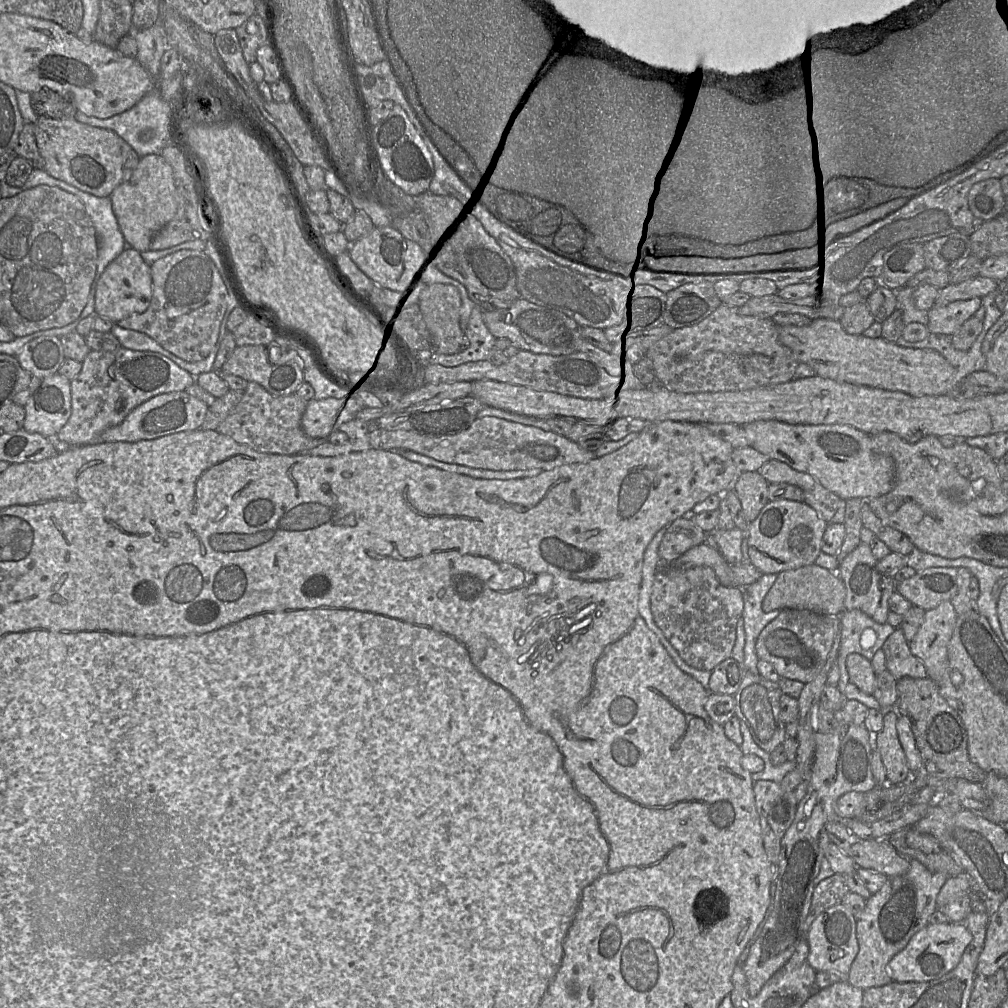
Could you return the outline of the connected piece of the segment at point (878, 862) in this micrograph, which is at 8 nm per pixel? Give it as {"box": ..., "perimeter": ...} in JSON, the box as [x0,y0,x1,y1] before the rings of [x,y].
{"box":[825,820,909,877],"perimeter":[[[844,820],[828,822],[825,829],[830,841],[850,856],[857,867],[888,877],[903,875],[909,869],[909,858],[900,854],[887,839],[864,840],[851,832]]]}

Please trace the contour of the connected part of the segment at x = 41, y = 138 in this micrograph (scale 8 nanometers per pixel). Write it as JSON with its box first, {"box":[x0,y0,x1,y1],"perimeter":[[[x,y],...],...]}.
{"box":[35,116,140,197],"perimeter":[[[39,116],[35,122],[36,143],[44,159],[44,170],[52,177],[97,197],[109,197],[113,190],[129,179],[140,156],[118,134],[73,119]]]}

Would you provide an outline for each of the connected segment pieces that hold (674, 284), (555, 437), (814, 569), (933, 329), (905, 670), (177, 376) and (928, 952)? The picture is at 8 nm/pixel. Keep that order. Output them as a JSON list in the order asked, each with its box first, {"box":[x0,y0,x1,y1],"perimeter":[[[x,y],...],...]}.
[{"box":[636,269,731,293],"perimeter":[[[636,269],[636,277],[645,280],[645,284],[654,286],[664,293],[687,283],[702,281],[716,282],[727,279],[731,274],[681,274],[670,272],[655,272],[648,269]]]},{"box":[299,417,596,471],"perimeter":[[[496,417],[477,418],[473,424],[465,431],[446,437],[428,437],[411,431],[385,431],[377,428],[370,436],[365,439],[355,441],[346,447],[327,445],[310,452],[300,452],[299,454],[310,454],[318,457],[344,458],[355,456],[368,451],[390,451],[397,452],[402,456],[402,452],[413,451],[421,455],[433,458],[437,461],[467,466],[478,469],[488,469],[495,471],[509,470],[529,470],[539,468],[543,471],[552,470],[564,464],[585,463],[596,458],[595,451],[581,448],[577,442],[571,441],[566,436],[559,435],[552,431],[544,431],[540,428],[528,426],[516,422],[507,421]]]},{"box":[762,563,846,617],"perimeter":[[[814,563],[779,573],[763,600],[762,609],[764,612],[782,609],[807,609],[823,615],[839,617],[846,611],[845,597],[846,588],[838,574]]]},{"box":[927,298,982,335],"perimeter":[[[982,298],[954,301],[946,305],[935,304],[929,311],[927,328],[930,334],[955,335],[964,322],[975,315],[982,305]]]},{"box":[881,628,928,681],"perimeter":[[[896,628],[881,648],[885,654],[887,670],[898,681],[904,677],[928,677],[923,662],[912,654],[903,631]]]},{"box":[56,346,195,452],"perimeter":[[[122,346],[114,351],[90,350],[82,361],[80,373],[71,380],[71,415],[56,435],[56,452],[68,447],[98,444],[100,435],[106,429],[122,423],[137,406],[160,394],[185,391],[194,382],[195,378],[189,372],[159,353],[130,350]]]},{"box":[887,922,972,982],"perimeter":[[[963,922],[929,923],[916,932],[908,944],[887,964],[887,973],[895,982],[926,982],[942,977],[954,969],[970,944],[972,934]]]}]

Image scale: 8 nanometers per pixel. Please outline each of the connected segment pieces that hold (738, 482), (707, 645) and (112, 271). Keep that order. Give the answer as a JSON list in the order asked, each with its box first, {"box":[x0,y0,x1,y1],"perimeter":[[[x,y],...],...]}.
[{"box":[731,472,769,523],"perimeter":[[[759,472],[739,473],[735,479],[731,489],[741,503],[747,523],[754,521],[761,509],[769,502],[768,485]]]},{"box":[650,567,744,671],"perimeter":[[[660,567],[653,581],[650,606],[655,623],[689,666],[712,671],[719,663],[731,657],[736,640],[737,622],[742,617],[744,607],[742,589],[723,586],[712,568]]]},{"box":[95,248,152,323],"perimeter":[[[133,248],[124,249],[102,273],[95,294],[95,314],[112,323],[118,323],[132,314],[143,313],[152,299],[152,277],[150,265]]]}]

